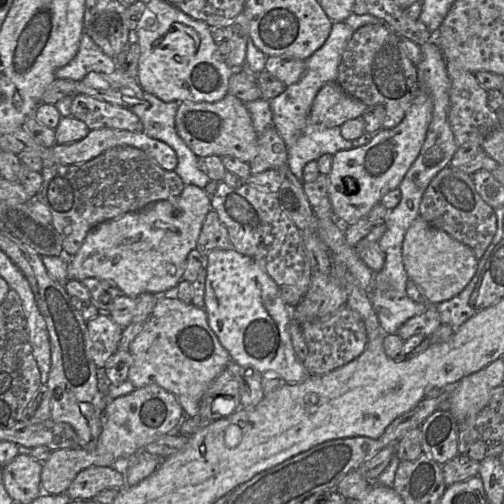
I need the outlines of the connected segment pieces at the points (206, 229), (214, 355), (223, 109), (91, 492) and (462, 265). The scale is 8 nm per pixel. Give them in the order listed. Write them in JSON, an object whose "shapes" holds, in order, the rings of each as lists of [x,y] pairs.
{"shapes":[[[[211,209],[203,222],[195,249],[206,256],[213,250],[232,248],[226,227],[220,221],[216,211]]],[[[173,294],[158,297],[150,316],[144,322],[141,332],[130,343],[128,351],[132,357],[128,381],[135,388],[156,384],[172,393],[186,417],[198,416],[201,401],[206,399],[206,389],[231,360],[209,327],[205,310],[192,303],[184,303]]],[[[230,94],[212,103],[180,102],[175,116],[175,126],[178,135],[197,157],[233,156],[250,163],[258,153],[258,134],[252,125],[250,113],[244,102]]],[[[89,467],[77,474],[69,485],[66,494],[71,500],[91,500],[108,488],[120,489],[125,486],[122,469],[115,467]]],[[[420,215],[406,231],[402,256],[408,279],[419,287],[428,304],[439,304],[458,295],[474,276],[479,261],[470,247],[430,225]]]]}

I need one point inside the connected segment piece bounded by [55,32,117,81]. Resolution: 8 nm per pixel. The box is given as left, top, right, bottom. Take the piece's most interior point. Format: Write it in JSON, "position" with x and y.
{"position":[90,58]}

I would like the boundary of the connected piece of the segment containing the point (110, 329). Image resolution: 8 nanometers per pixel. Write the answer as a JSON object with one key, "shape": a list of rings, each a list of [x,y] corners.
{"shape":[[[100,312],[86,322],[86,349],[97,368],[104,368],[107,360],[118,350],[122,329],[106,312]]]}

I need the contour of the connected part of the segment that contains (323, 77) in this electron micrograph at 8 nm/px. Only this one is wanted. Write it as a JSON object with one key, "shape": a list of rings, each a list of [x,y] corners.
{"shape":[[[344,22],[334,23],[326,42],[305,60],[305,73],[300,80],[269,100],[273,116],[273,126],[277,129],[287,148],[288,163],[292,173],[303,180],[304,166],[323,154],[334,156],[338,151],[353,148],[353,143],[346,140],[340,127],[326,128],[309,123],[312,103],[319,90],[327,83],[337,80],[342,55],[351,40],[354,31]]]}

